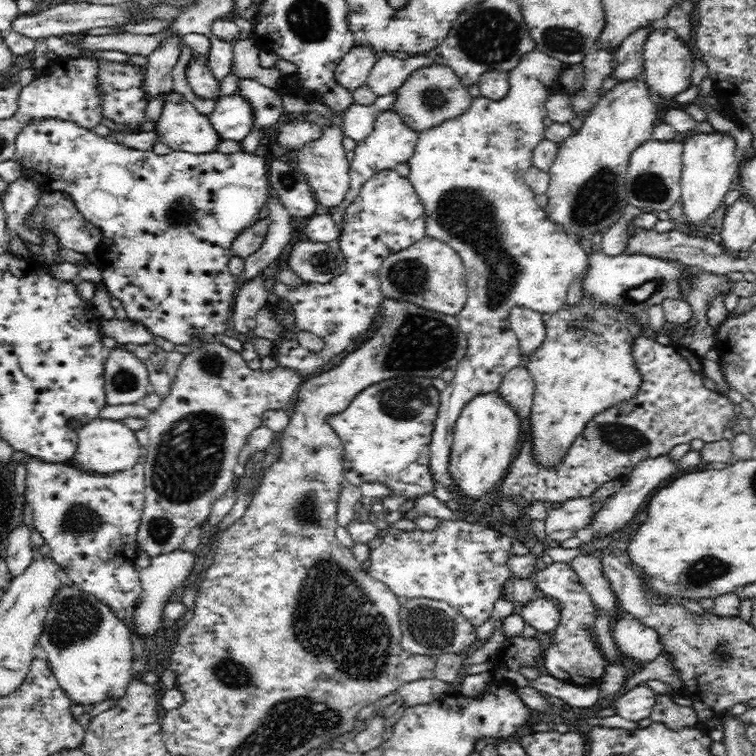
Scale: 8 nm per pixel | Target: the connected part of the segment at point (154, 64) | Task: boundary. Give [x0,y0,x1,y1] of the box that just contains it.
[143,37,184,100]

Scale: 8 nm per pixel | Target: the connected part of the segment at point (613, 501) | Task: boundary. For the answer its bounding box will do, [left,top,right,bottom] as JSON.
[583,455,679,538]

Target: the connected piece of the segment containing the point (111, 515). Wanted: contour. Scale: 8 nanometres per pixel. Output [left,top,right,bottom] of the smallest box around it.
[24,458,145,611]

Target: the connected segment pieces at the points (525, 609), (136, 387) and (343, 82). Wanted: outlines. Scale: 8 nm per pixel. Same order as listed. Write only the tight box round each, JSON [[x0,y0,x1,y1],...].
[[519,598,560,632],[104,346,151,404],[334,46,380,92]]

